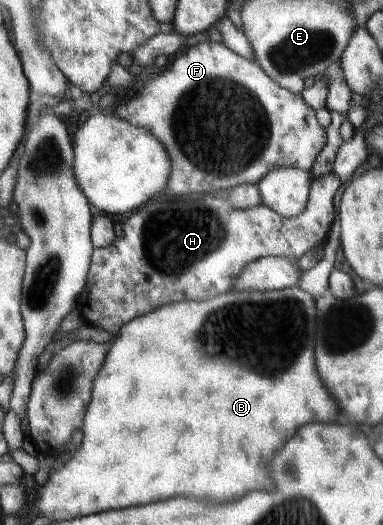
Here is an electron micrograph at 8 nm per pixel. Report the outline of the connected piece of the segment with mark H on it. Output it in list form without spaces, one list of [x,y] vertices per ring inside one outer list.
[[[335,171],[313,180],[306,210],[291,218],[284,217],[263,204],[245,210],[234,209],[228,193],[207,193],[199,200],[193,198],[185,202],[153,200],[147,208],[141,207],[129,215],[131,218],[123,228],[122,239],[117,239],[111,246],[95,249],[90,279],[77,308],[88,324],[111,331],[111,343],[115,343],[120,332],[133,319],[151,314],[165,305],[180,303],[181,300],[206,301],[231,292],[243,268],[259,259],[266,256],[283,257],[290,263],[297,263],[303,254],[321,245],[325,240],[325,232],[330,232],[329,226],[333,226],[337,216],[335,199],[343,186]]]

